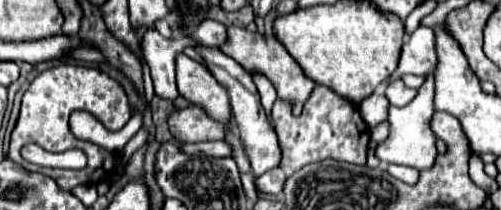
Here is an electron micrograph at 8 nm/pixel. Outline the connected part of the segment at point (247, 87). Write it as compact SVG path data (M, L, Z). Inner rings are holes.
M197 46L197 52L199 56L205 60L209 72L215 76L215 80L229 92L229 98L231 98L231 110L233 110L233 120L235 120L235 126L239 130L239 136L241 136L241 142L243 142L243 148L245 148L245 154L251 162L251 168L255 172L255 176L259 174L265 174L267 170L273 170L277 166L281 166L281 144L279 144L279 138L277 138L277 132L273 128L273 124L269 122L269 116L267 112L263 110L261 106L261 100L259 100L259 92L249 76L249 72L239 64L235 62L233 58L225 56L219 48L211 48L211 46Z

